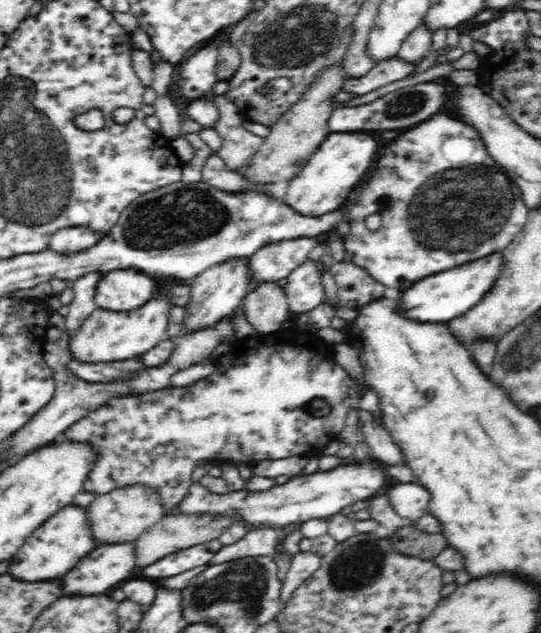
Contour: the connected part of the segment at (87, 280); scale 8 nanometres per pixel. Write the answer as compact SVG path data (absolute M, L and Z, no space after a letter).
M102 272L88 273L74 281L74 300L68 305L69 311L65 316L65 328L68 335L80 329L84 320L97 308L95 305L96 286Z

